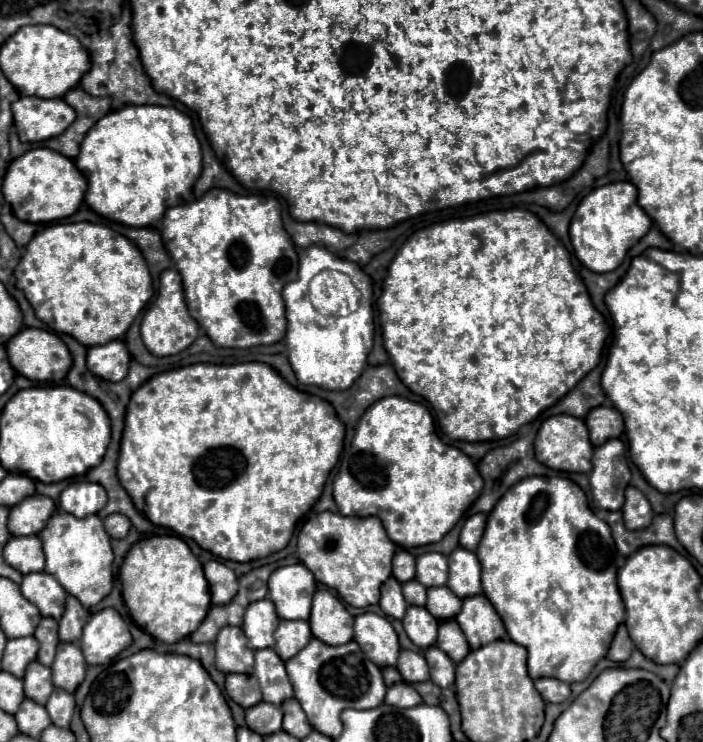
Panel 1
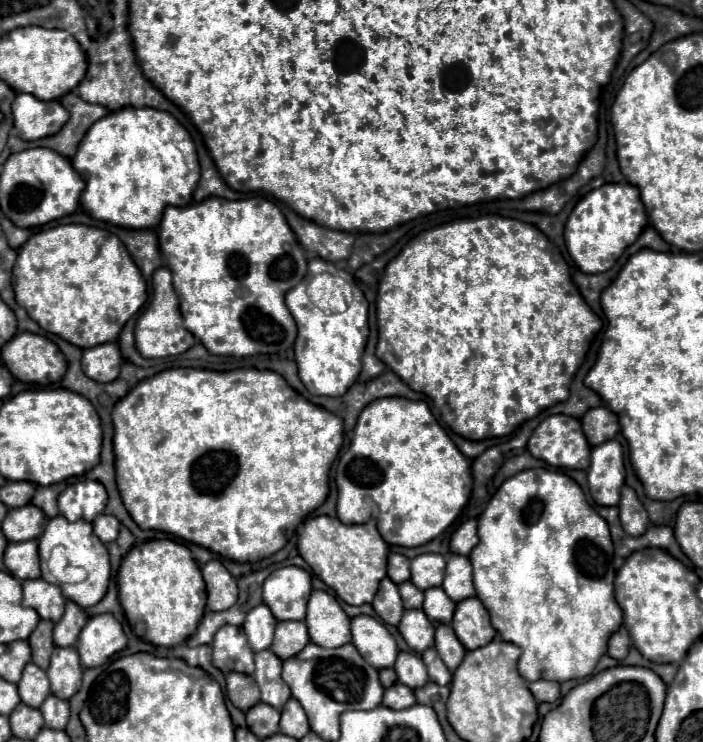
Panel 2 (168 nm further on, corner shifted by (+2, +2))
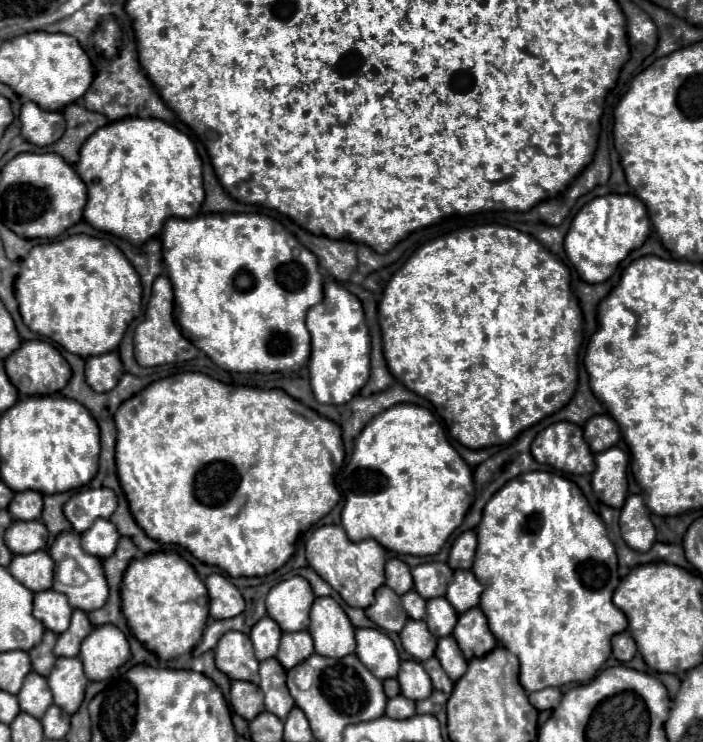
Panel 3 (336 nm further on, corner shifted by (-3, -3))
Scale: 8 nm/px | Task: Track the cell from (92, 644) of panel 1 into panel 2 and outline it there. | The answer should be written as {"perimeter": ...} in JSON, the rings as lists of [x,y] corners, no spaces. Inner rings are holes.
{"perimeter":[[[112,613],[90,617],[88,623],[82,627],[76,643],[76,651],[84,667],[100,667],[124,647],[126,635]]]}

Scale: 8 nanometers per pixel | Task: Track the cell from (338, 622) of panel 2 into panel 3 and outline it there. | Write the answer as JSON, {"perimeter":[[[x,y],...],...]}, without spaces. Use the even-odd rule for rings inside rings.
{"perimeter":[[[315,598],[309,634],[319,656],[341,658],[355,652],[355,628],[333,598]]]}

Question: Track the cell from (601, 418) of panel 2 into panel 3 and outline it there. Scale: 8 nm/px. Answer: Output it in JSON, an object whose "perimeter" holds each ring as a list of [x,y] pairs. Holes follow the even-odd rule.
{"perimeter":[[[607,414],[589,418],[587,424],[583,426],[583,432],[585,432],[585,440],[587,440],[591,452],[595,452],[595,454],[603,452],[605,448],[611,448],[613,444],[619,442],[619,426]]]}

